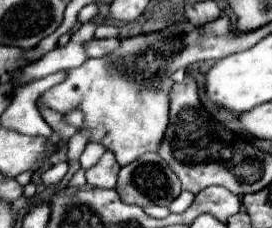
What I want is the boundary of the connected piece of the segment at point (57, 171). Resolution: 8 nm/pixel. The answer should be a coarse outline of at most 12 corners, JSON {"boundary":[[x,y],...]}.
{"boundary":[[67,161],[49,167],[43,173],[45,185],[55,185],[69,169]]}

